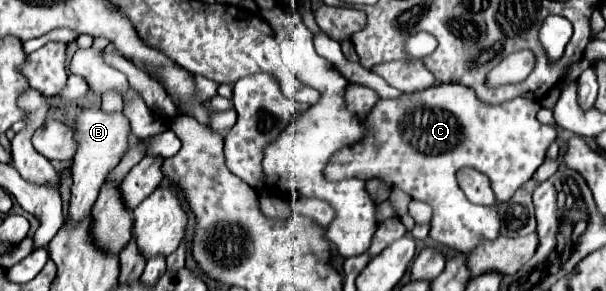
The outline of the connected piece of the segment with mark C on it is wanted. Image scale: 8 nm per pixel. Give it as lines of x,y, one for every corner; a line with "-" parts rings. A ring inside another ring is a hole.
435,84
425,92
403,94
395,100
381,100
373,112
367,114
365,124
371,128
371,134
353,148
345,152
337,152
325,168
325,178
329,180
343,180
343,178
383,178
385,182
399,186
411,198
427,202
433,208
435,223
432,223
430,236
435,242
455,248
457,252
473,250
481,240
495,240
499,236
499,216
497,208
485,208
471,204
463,190
459,188
455,174
457,170
471,166
491,178
491,188
497,196
497,202
509,200
513,192
525,184
533,172
545,162
545,152
549,144
557,138
557,130
553,124
541,124
537,120
541,104
529,98
513,98
501,104
487,104
477,98
477,94
459,84

